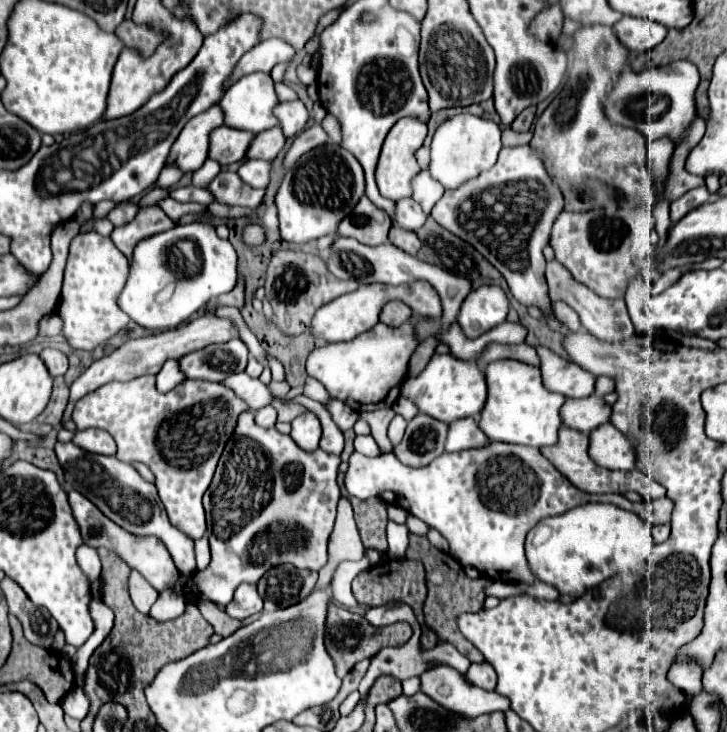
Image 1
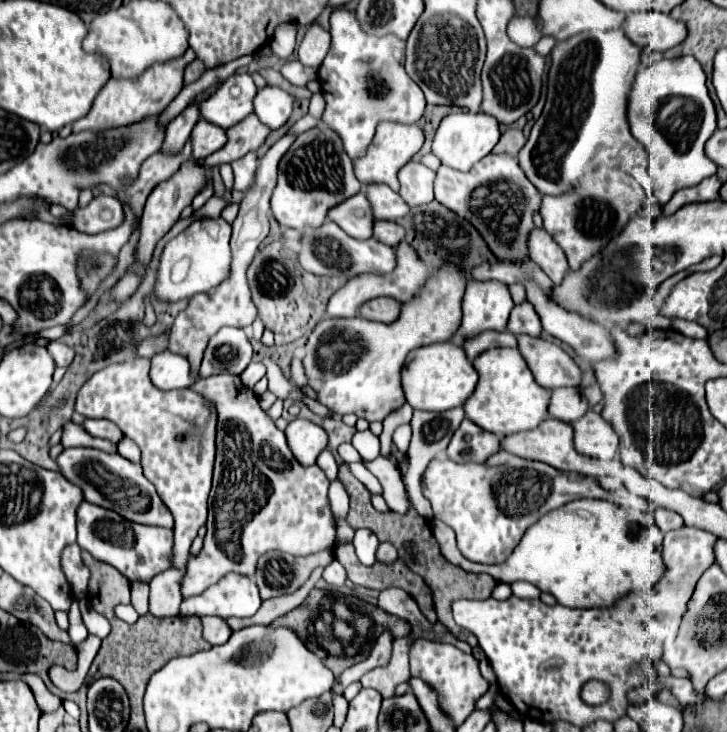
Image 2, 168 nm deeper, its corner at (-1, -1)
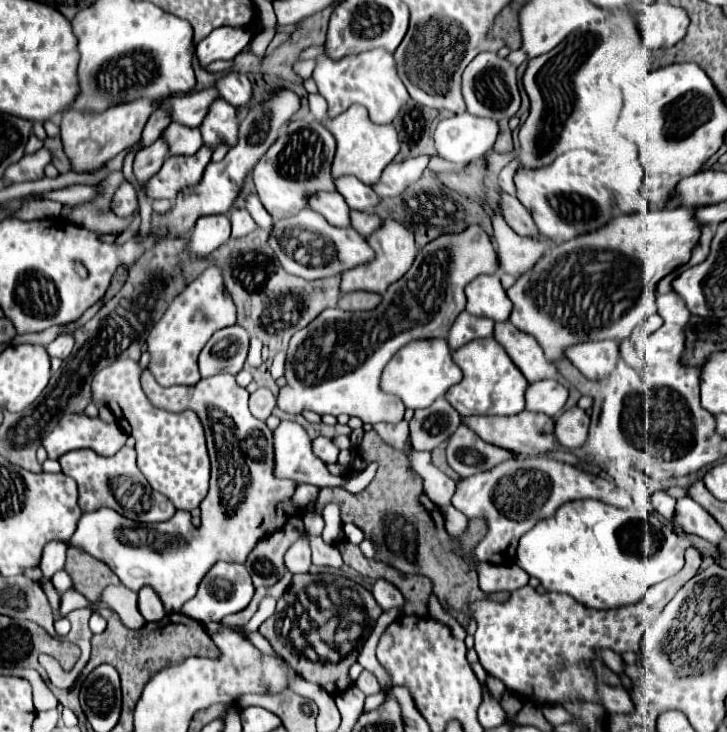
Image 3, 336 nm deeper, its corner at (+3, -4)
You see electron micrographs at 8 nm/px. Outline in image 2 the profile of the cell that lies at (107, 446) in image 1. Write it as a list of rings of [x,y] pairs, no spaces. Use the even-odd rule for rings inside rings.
[[[84,420],[82,424],[86,428],[88,434],[102,438],[102,440],[110,440],[114,444],[118,444],[122,440],[122,432],[118,430],[118,426],[110,424],[108,420]]]

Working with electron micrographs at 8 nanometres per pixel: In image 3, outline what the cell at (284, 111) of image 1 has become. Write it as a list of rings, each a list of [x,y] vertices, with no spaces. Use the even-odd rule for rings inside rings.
[[[228,71],[224,77],[220,77],[214,83],[214,89],[220,93],[224,101],[228,101],[234,107],[248,105],[252,99],[252,83],[246,75],[240,75],[236,71]]]

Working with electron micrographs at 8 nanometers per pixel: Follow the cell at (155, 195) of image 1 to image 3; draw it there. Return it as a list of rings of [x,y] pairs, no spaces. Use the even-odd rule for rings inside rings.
[[[214,99],[198,129],[204,143],[210,147],[216,147],[220,141],[234,145],[238,137],[238,123],[240,117],[236,115],[234,107],[230,107],[230,103],[224,99]]]

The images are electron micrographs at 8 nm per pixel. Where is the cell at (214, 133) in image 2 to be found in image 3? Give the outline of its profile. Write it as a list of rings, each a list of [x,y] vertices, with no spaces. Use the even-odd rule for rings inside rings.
[[[170,123],[160,137],[166,141],[170,155],[194,155],[194,151],[202,147],[202,135],[198,135],[198,129],[182,127],[180,123]]]

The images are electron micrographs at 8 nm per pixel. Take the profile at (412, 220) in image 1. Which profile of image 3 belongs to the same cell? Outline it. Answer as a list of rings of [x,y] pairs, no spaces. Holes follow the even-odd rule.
[[[338,177],[338,179],[334,179],[334,187],[344,197],[346,205],[350,209],[366,211],[366,209],[372,209],[380,201],[380,197],[374,195],[370,185],[358,181],[354,177]]]

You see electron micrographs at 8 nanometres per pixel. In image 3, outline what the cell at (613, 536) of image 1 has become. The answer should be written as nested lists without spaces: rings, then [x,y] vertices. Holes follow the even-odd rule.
[[[570,501],[550,519],[544,519],[522,535],[518,545],[518,565],[532,577],[538,577],[546,591],[566,593],[578,603],[594,609],[614,609],[638,603],[646,591],[676,575],[684,567],[684,539],[658,515],[610,507],[602,501]]]

